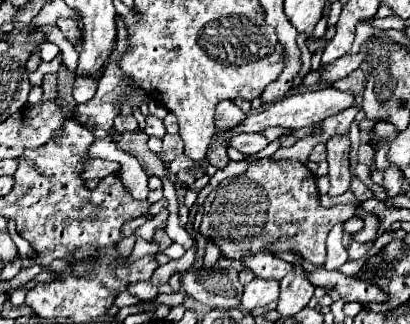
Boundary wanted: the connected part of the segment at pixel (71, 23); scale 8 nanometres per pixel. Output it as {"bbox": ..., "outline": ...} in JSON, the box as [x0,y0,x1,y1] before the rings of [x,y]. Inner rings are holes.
{"bbox":[56,19,80,43],"outline":[[[60,19],[56,25],[58,25],[58,29],[66,35],[66,39],[72,41],[72,43],[74,43],[74,39],[80,35],[78,21],[74,21],[74,19]]]}

